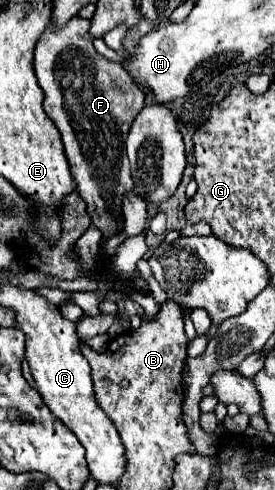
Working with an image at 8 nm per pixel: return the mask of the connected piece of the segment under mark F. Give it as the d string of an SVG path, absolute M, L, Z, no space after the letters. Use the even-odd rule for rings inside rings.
M79 16L71 18L63 28L53 26L53 22L45 28L45 32L41 34L35 46L33 66L35 66L39 86L45 94L43 108L63 136L65 154L67 154L77 190L81 198L87 202L89 214L93 216L93 226L101 230L103 238L109 238L113 236L113 230L117 228L115 218L121 212L121 196L133 190L129 160L125 158L125 138L129 134L133 118L143 108L145 92L133 82L129 72L123 70L121 64L107 60L93 48L93 38L89 36L89 20L83 20Z

